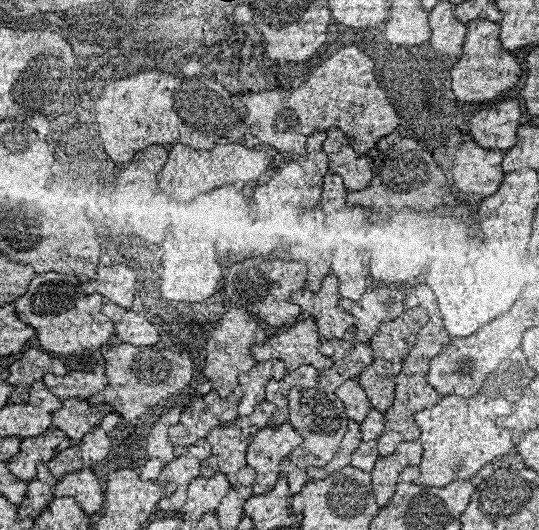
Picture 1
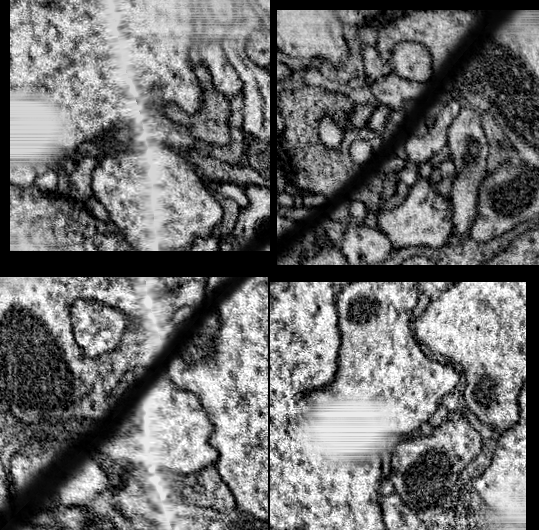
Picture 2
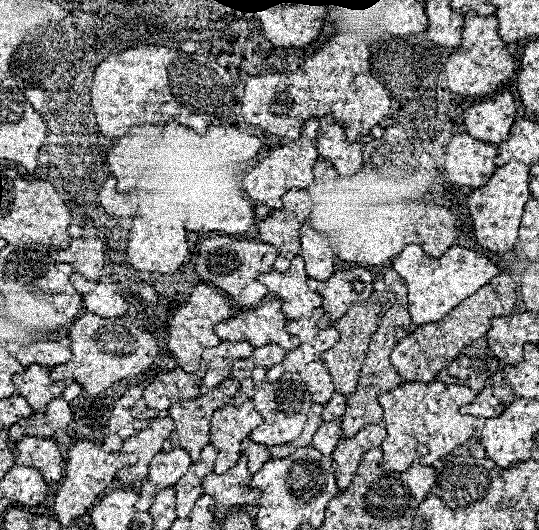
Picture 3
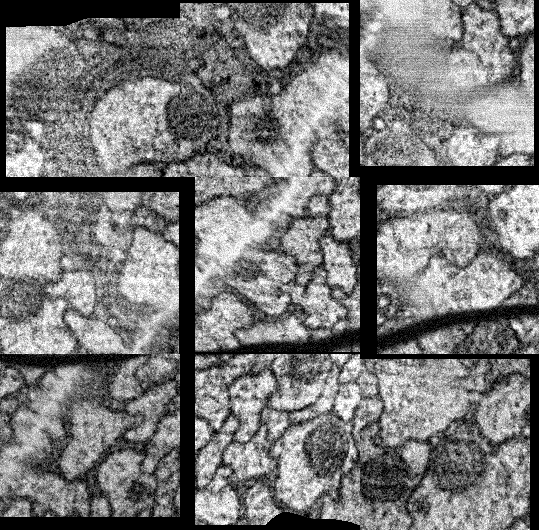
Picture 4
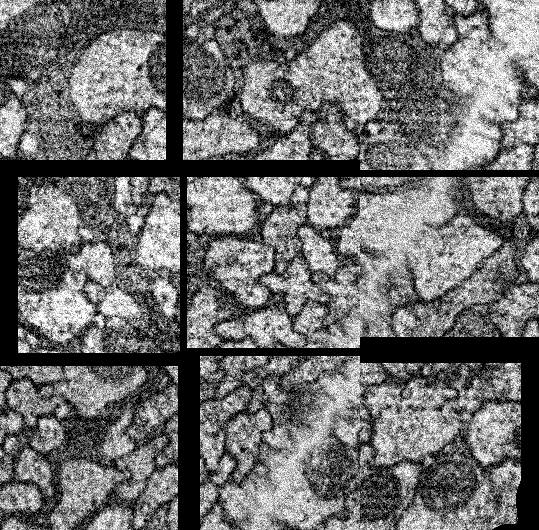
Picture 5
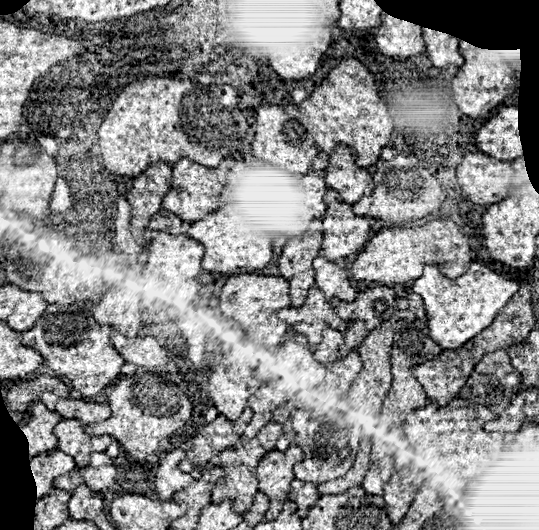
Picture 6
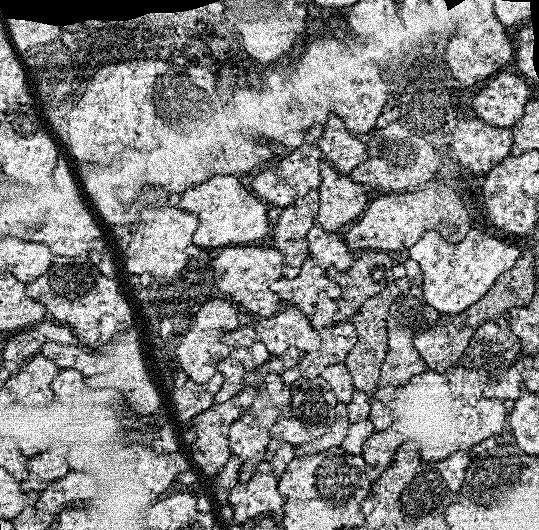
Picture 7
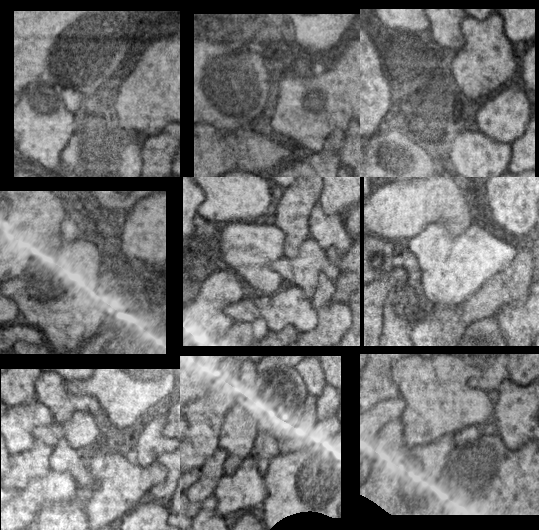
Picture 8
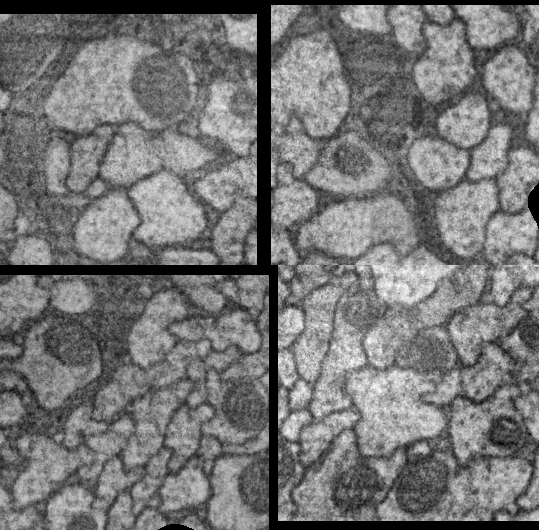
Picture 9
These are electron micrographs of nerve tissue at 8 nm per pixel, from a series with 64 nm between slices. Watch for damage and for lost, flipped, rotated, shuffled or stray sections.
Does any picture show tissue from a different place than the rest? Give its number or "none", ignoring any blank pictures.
2

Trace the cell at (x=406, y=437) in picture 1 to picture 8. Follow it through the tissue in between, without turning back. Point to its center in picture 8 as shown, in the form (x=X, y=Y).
(x=376, y=385)

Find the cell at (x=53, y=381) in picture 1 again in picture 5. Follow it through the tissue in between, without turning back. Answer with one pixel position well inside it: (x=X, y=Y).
(x=40, y=373)

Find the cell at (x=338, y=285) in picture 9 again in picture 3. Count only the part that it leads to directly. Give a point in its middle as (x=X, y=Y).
(x=344, y=362)

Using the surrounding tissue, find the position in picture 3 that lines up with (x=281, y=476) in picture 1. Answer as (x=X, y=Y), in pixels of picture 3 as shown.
(x=241, y=456)

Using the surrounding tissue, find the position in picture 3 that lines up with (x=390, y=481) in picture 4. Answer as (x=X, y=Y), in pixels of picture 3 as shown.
(x=395, y=500)

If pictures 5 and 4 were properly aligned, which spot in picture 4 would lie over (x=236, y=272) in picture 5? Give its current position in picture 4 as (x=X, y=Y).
(x=256, y=281)

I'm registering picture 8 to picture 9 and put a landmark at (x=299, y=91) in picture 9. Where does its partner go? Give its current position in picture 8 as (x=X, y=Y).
(x=357, y=94)

